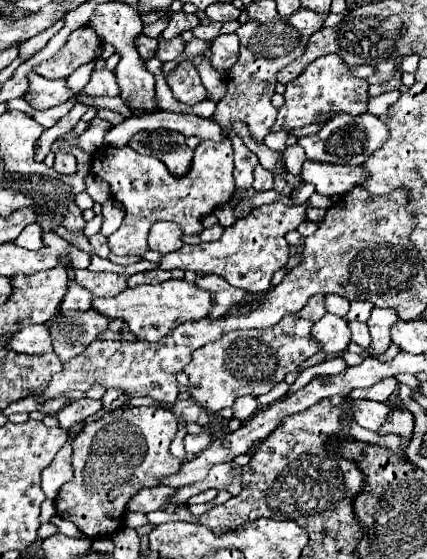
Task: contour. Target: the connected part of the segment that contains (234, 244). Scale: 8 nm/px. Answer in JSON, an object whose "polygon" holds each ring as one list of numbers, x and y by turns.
{"polygon":[[282,202,264,204,250,210,248,216,238,218,230,228,224,230,222,238,216,242,200,242,200,244,184,244,180,250,162,256,162,270,194,270,202,274,218,274,226,278,232,286,244,288,252,294,266,292,272,286,272,276,280,270,290,258,290,246,284,240,286,232,296,230,302,222,306,222,306,210,310,202,284,206]]}

